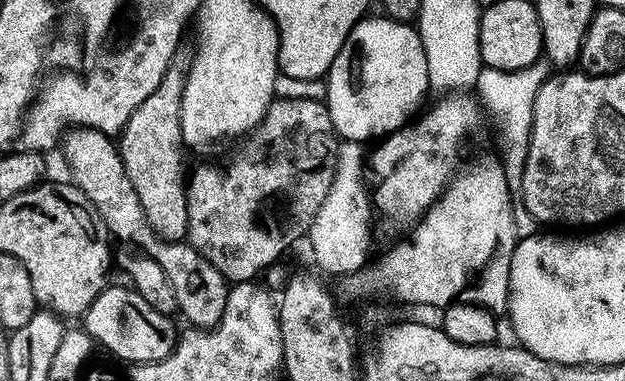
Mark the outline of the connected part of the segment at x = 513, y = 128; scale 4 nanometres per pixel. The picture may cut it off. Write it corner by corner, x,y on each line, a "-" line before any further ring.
540,58
524,66
519,72
501,72
495,68
483,67
478,76
476,96
485,109
488,112
490,110
494,115
498,128
502,131
502,140
506,143
504,167
506,176
512,182
521,181
522,168
526,165
526,147
530,144
530,119
534,113
536,94
551,72
551,65
545,59

